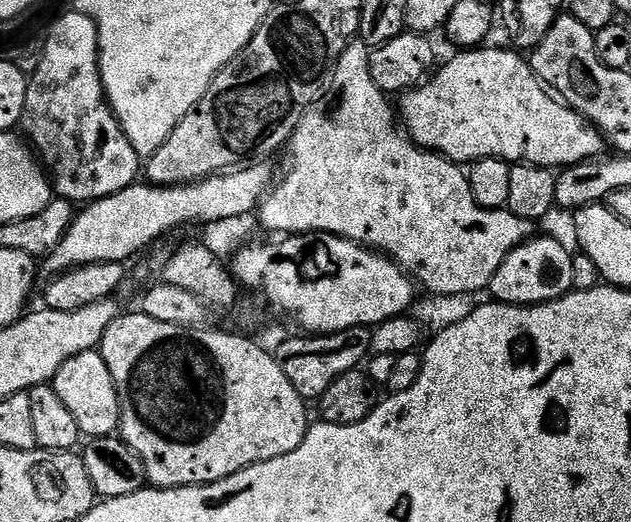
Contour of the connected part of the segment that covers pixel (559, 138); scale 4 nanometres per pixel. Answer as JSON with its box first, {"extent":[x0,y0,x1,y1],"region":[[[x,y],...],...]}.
{"extent":[400,47,603,169],"region":[[[510,47],[490,48],[455,52],[455,57],[442,70],[439,68],[433,76],[401,98],[400,121],[414,144],[441,153],[455,163],[498,157],[502,161],[539,165],[545,169],[579,165],[581,161],[593,161],[595,157],[603,156],[602,132],[547,89],[521,52]]]}

